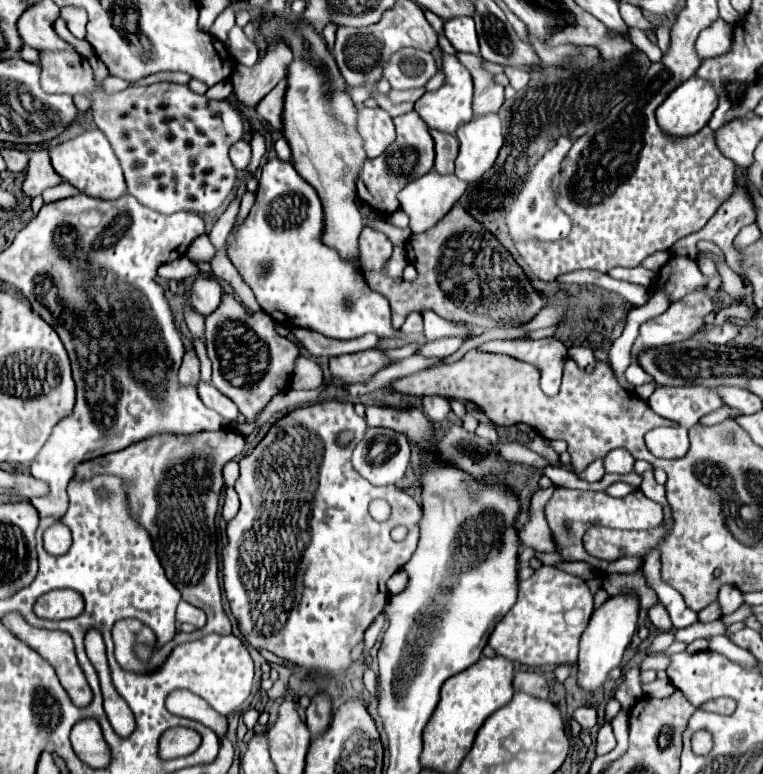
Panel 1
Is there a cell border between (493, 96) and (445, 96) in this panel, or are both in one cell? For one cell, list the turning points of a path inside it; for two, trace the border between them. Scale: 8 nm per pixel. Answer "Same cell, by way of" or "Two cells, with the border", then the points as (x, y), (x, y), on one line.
Two cells, with the border (455, 56), (469, 70), (473, 79), (472, 109), (474, 116)

